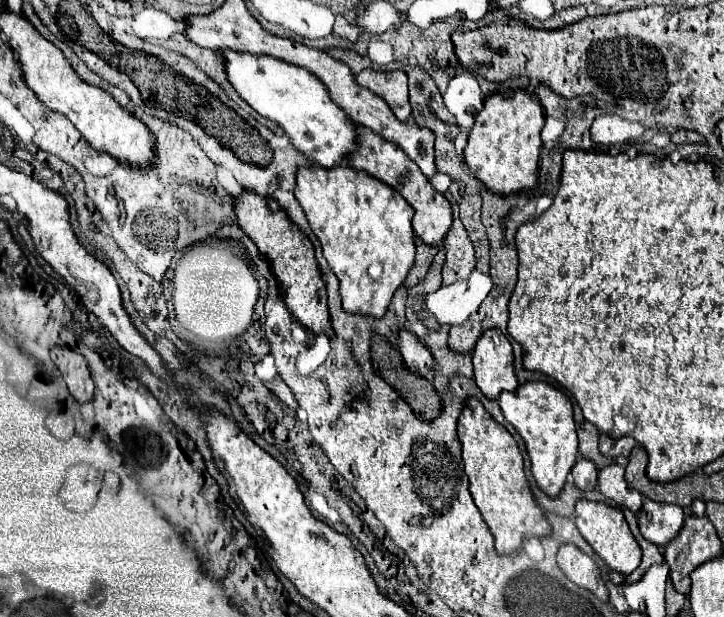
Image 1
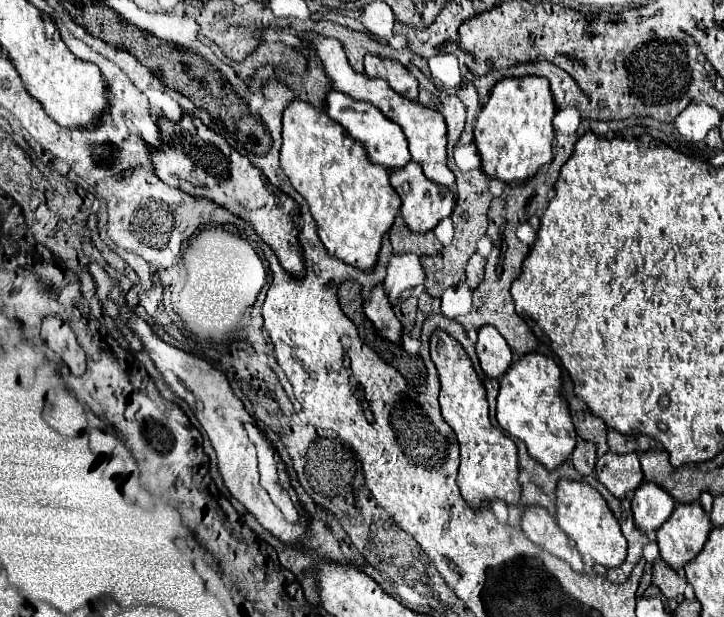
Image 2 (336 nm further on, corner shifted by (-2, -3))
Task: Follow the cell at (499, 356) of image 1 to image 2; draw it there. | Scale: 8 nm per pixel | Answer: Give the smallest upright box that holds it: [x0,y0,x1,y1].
[477,327,513,377]

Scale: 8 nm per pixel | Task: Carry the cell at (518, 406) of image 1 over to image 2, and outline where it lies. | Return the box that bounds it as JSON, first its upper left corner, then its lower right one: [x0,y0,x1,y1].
[497,353,577,471]

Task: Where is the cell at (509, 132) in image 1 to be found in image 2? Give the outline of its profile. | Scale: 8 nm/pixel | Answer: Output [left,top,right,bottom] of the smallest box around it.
[475,75,557,183]

